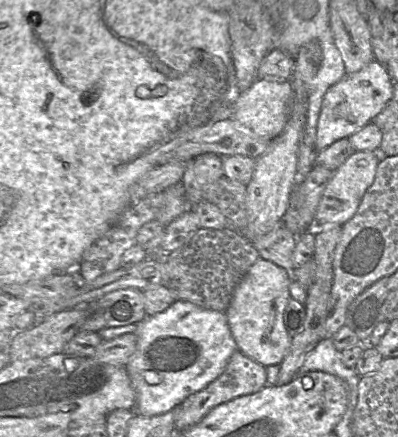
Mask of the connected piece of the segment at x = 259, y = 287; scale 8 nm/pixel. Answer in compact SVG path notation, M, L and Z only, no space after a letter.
M260 258L237 284L226 310L227 322L238 349L265 367L280 365L291 347L292 337L284 324L291 280L286 269Z

